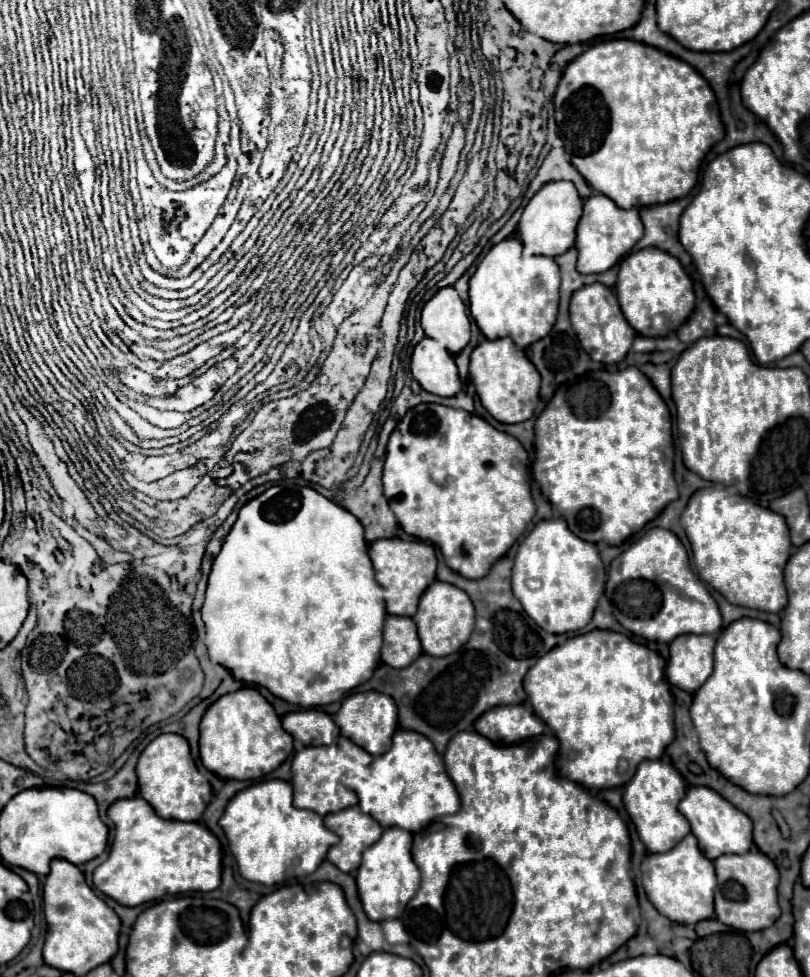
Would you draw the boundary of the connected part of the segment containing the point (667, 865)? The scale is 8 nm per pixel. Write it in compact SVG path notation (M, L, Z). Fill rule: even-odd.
M687 834L683 842L663 854L647 854L641 862L643 888L649 902L669 920L679 924L695 924L713 916L713 892L717 886L713 862L703 858L695 836Z

